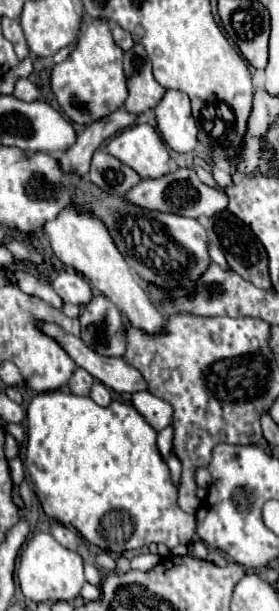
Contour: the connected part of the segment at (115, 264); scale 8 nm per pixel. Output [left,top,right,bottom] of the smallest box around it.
[44,207,166,335]

